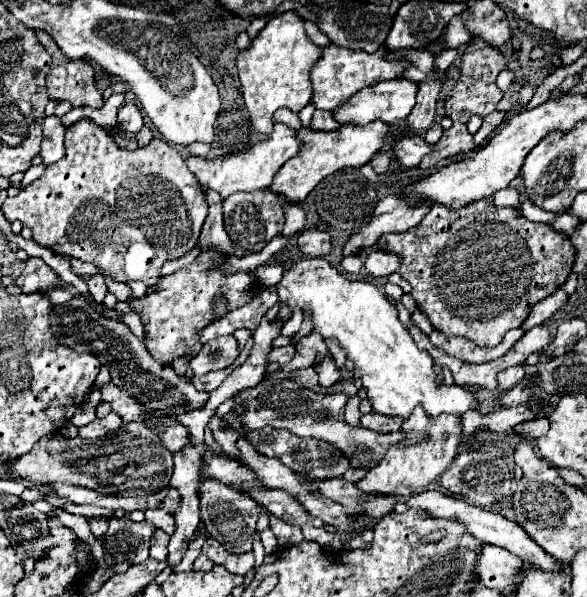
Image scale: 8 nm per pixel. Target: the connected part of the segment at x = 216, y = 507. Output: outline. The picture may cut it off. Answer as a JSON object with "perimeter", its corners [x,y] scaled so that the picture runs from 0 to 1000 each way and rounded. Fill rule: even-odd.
{"perimeter":[[[344,804],[341,807],[341,858],[344,874],[354,888],[354,898],[371,905],[388,925],[395,928],[416,928],[429,921],[429,898],[440,874],[443,848],[419,827],[409,827],[405,821],[382,814],[368,804]]]}

